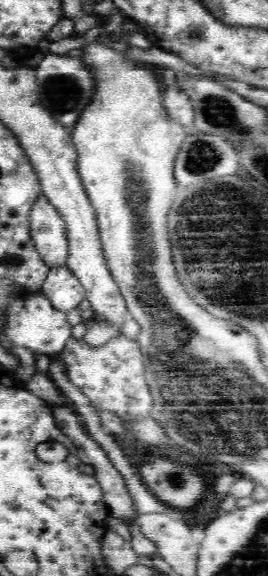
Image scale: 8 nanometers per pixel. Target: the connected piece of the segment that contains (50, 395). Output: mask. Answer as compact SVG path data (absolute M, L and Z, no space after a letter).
M38 353L38 357L36 358L36 373L25 382L24 387L31 394L42 398L50 408L59 408L66 401L67 403L69 401L57 390L56 384L51 381L48 375L49 364L49 355Z

